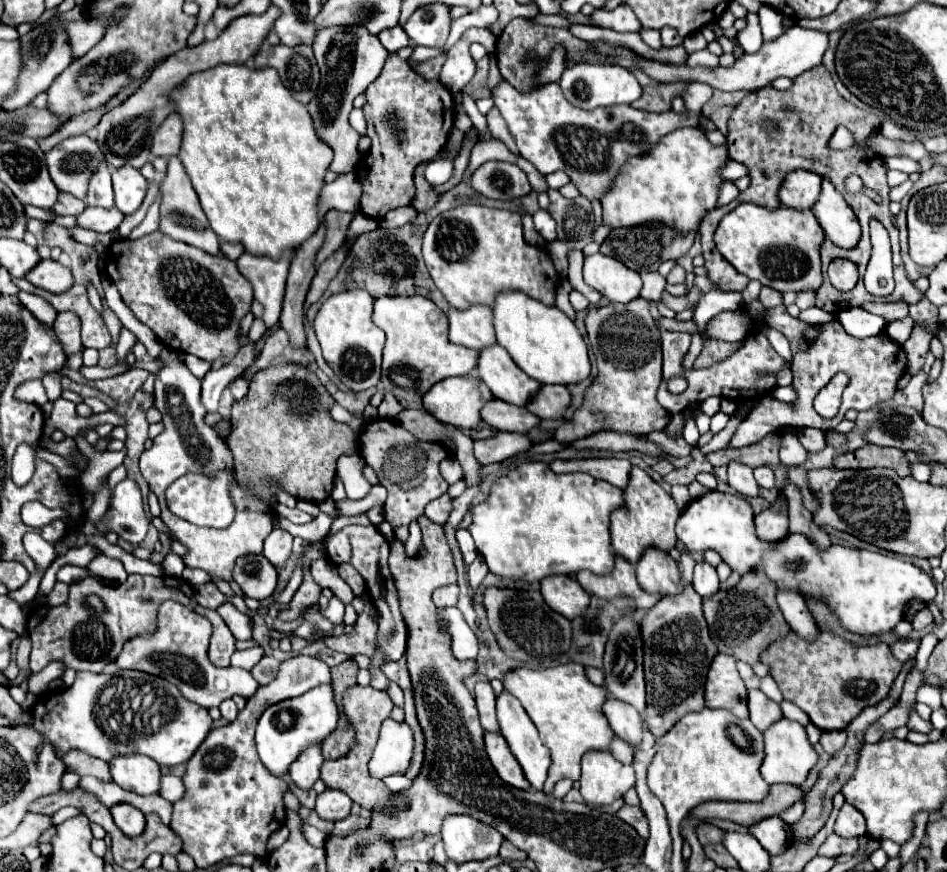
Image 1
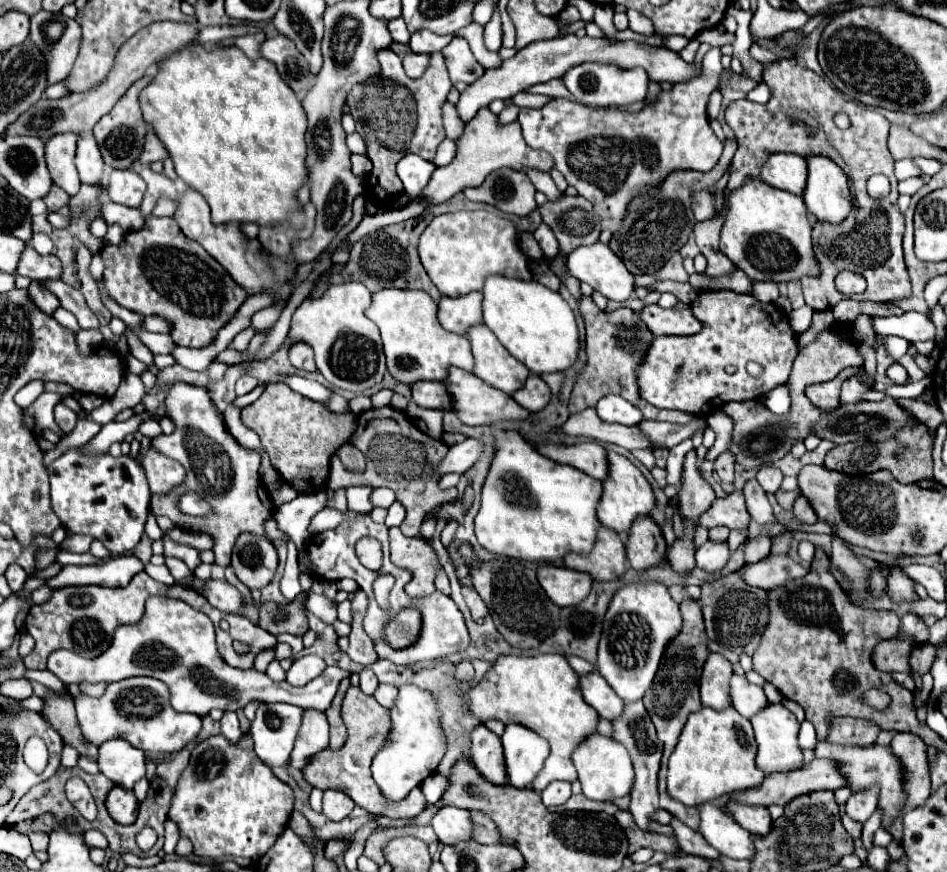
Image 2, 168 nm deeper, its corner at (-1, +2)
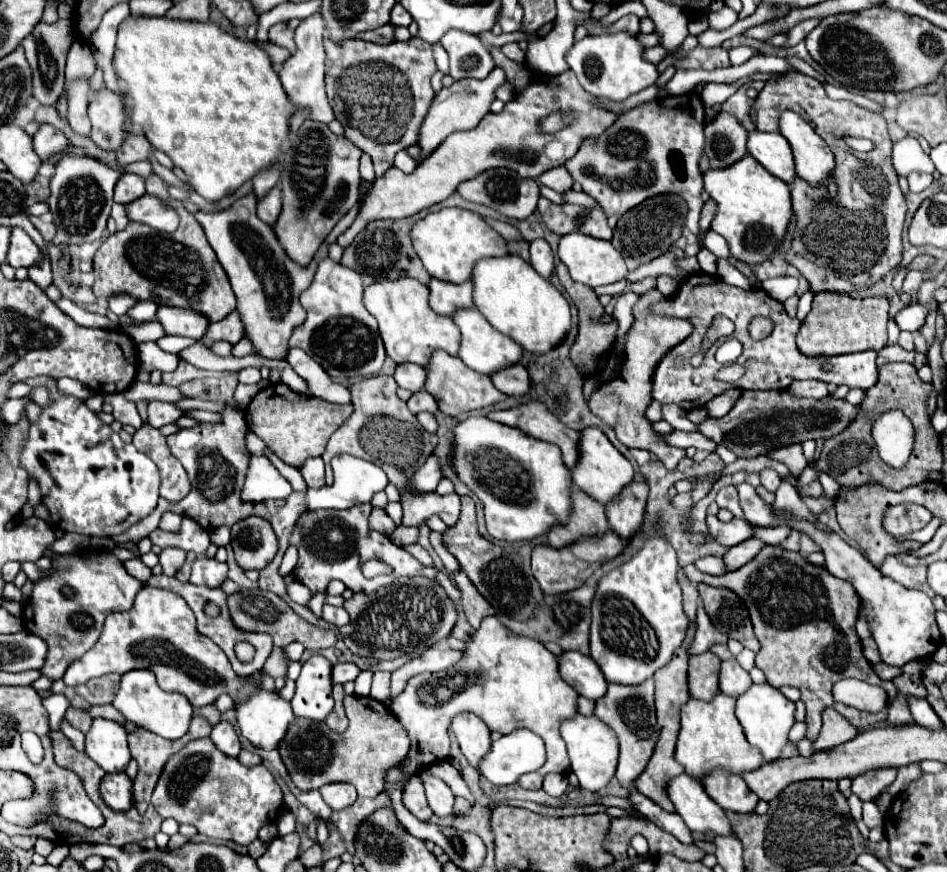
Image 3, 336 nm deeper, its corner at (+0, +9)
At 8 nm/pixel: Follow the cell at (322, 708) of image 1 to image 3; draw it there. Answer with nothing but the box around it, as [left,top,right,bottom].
[236,690,292,748]

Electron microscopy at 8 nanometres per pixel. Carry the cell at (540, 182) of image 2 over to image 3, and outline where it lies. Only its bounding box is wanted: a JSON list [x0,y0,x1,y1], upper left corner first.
[564,190,596,206]

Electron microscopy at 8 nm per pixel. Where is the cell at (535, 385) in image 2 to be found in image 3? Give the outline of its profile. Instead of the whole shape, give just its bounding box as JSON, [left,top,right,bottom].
[490,364,530,396]

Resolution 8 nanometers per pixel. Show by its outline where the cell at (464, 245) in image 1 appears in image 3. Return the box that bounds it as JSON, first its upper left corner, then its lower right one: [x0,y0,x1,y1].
[410,208,508,284]

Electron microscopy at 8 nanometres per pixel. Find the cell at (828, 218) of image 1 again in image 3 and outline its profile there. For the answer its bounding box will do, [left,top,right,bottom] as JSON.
[778,110,834,184]

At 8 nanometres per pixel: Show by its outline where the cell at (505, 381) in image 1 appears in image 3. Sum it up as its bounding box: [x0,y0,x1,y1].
[452,308,522,374]

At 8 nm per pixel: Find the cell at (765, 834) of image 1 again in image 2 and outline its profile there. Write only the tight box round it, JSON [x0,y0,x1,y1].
[727,803,771,837]

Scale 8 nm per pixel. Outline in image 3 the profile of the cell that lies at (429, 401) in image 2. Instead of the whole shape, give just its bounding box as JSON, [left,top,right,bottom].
[394,364,426,392]

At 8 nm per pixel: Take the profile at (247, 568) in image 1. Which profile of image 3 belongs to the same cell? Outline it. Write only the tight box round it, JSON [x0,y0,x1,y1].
[232,514,278,570]

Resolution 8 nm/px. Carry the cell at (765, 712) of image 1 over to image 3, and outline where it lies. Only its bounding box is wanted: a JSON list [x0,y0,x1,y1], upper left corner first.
[720,658,752,696]

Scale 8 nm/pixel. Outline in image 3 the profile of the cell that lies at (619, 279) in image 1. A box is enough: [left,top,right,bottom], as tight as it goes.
[558,232,628,288]

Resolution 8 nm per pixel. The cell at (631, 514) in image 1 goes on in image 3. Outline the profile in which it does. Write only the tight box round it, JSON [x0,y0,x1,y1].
[572,426,634,504]

